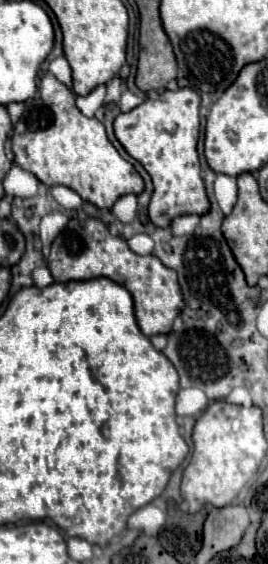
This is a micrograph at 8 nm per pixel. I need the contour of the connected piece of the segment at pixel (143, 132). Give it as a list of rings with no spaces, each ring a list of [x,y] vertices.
[[[191,87],[177,91],[163,91],[157,99],[145,99],[129,113],[117,115],[113,129],[125,151],[137,159],[153,179],[153,197],[149,203],[149,217],[157,227],[169,227],[179,215],[205,215],[211,203],[201,179],[201,165],[197,153],[199,141],[199,107],[201,97]]]

